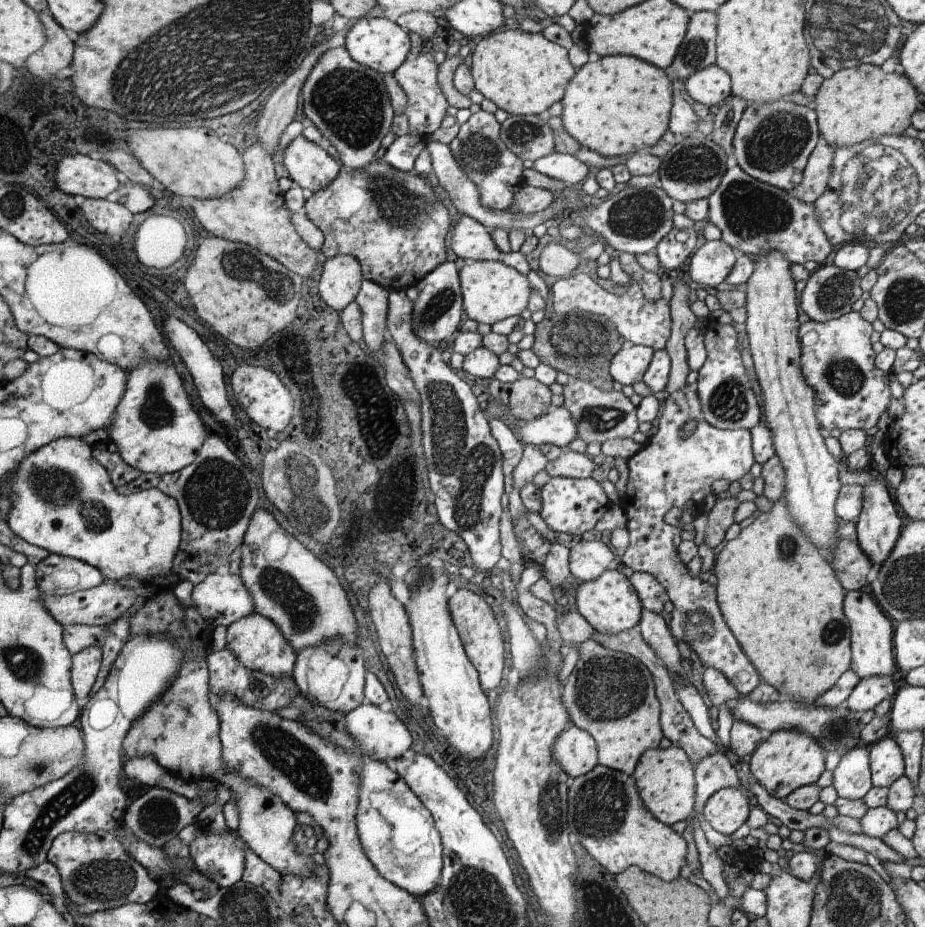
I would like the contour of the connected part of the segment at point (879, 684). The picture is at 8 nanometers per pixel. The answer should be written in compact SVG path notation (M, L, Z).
M874 675L859 679L858 684L845 700L844 706L862 713L873 709L886 697L893 696L898 689L890 675Z

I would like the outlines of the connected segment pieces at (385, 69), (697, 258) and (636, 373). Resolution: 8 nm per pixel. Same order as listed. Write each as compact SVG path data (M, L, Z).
M384 16L360 17L345 37L346 50L358 62L382 74L393 73L407 59L408 52L411 52L408 34L398 24L394 24L394 20Z
M722 239L704 241L690 258L690 276L696 283L702 284L702 287L715 288L732 272L738 255L739 253Z
M625 344L611 360L609 366L613 380L620 384L635 385L644 380L646 369L653 360L654 349L644 345Z

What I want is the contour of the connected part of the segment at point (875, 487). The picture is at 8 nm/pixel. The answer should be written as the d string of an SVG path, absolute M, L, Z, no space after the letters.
M880 478L872 484L863 486L863 507L856 522L857 539L863 553L874 564L881 564L890 556L900 536L902 520L898 516L896 506L888 493L887 485Z

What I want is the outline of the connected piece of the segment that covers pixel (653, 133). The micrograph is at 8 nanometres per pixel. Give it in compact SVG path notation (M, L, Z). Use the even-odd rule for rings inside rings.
M628 55L594 57L569 82L560 116L566 132L583 147L607 157L642 152L665 136L671 118L672 84L664 69Z

